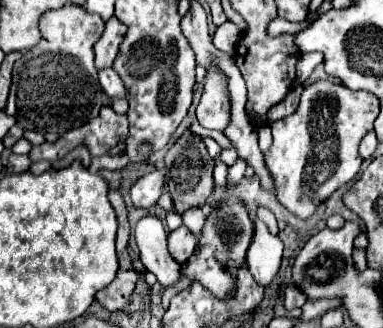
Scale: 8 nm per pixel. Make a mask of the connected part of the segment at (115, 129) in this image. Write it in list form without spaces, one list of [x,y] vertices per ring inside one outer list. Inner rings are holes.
[[[103,107],[99,117],[93,119],[91,123],[85,123],[79,129],[73,129],[69,133],[65,133],[57,143],[43,143],[39,147],[33,147],[29,153],[31,161],[39,161],[39,159],[47,159],[47,161],[57,161],[61,157],[65,157],[69,151],[73,151],[79,145],[85,145],[91,153],[91,157],[101,157],[101,155],[121,155],[125,153],[125,139],[127,139],[127,117],[115,113],[111,107]]]

